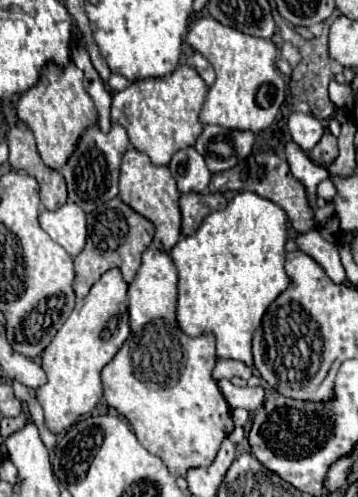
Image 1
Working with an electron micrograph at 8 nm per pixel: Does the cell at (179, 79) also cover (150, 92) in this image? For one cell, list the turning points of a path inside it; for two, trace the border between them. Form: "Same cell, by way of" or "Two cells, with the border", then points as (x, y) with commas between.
Same cell, by way of (175, 84)

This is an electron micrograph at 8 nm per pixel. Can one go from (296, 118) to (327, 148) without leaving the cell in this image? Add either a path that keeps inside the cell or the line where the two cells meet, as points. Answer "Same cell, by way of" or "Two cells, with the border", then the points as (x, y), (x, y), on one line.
Two cells, with the border (308, 154), (309, 151), (312, 151), (312, 148), (316, 146), (316, 144), (324, 137), (326, 130)

